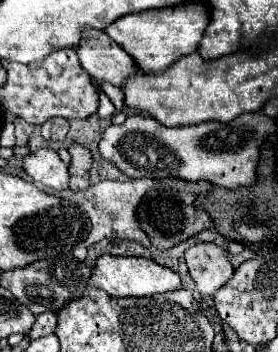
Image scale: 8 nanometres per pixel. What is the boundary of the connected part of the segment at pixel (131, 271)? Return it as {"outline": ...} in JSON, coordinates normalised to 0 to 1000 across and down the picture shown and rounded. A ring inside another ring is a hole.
{"outline":[[[367,724],[338,759],[331,798],[317,798],[338,815],[374,821],[403,844],[547,844],[583,838],[647,821],[647,781],[604,759],[568,753],[547,736],[518,730],[410,730],[410,724]]]}

